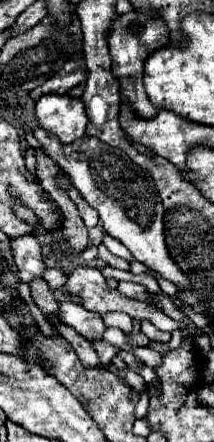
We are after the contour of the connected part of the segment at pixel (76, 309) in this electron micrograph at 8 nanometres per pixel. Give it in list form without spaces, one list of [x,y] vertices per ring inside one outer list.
[[[72,301],[60,305],[60,319],[66,325],[74,327],[88,341],[100,341],[102,333],[108,329],[98,313],[90,313],[82,305],[76,305]]]

